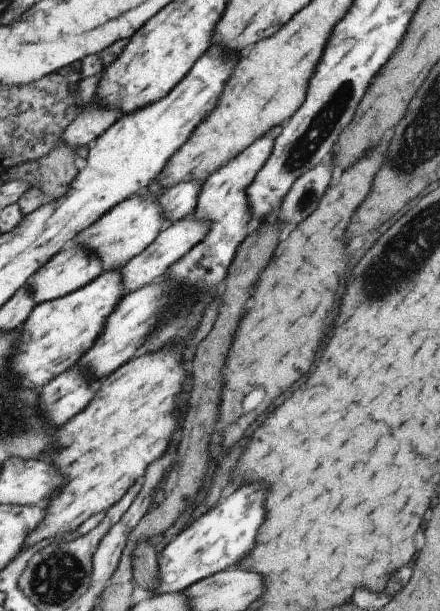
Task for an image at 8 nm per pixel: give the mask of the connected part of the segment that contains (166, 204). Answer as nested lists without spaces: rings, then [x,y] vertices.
[[[193,180],[163,191],[159,201],[164,211],[167,226],[193,215],[202,187],[203,182]]]

